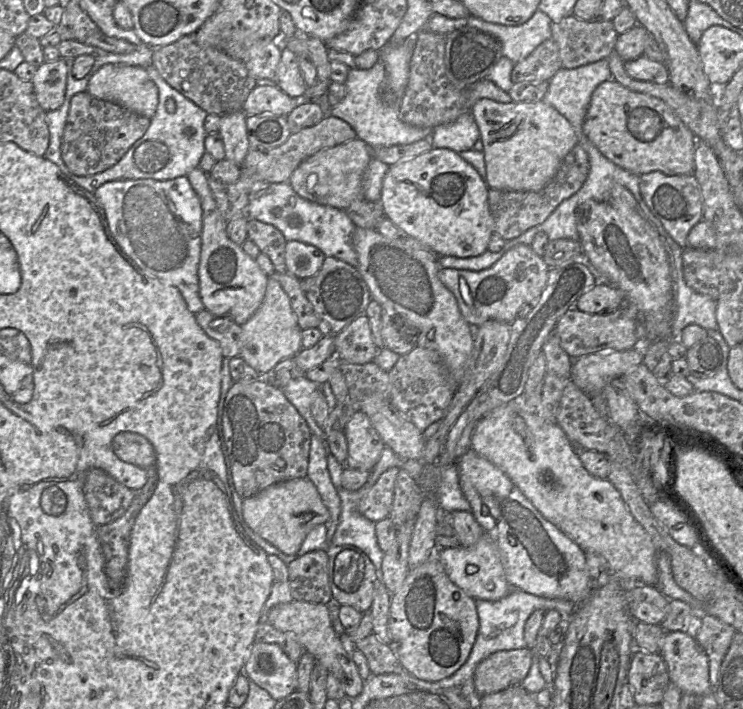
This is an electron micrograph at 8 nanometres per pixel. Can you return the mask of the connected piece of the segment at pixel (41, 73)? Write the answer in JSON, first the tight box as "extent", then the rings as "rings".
{"extent":[32,58,67,112],"rings":[[[64,58],[44,62],[32,79],[35,97],[47,112],[58,109],[64,102],[67,83],[67,64]]]}

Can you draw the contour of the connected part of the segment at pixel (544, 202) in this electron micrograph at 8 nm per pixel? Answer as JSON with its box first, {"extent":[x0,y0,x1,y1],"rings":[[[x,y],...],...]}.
{"extent":[488,144,589,241],"rings":[[[576,144],[562,161],[554,178],[540,191],[503,191],[489,189],[488,203],[494,219],[494,233],[505,241],[521,236],[529,229],[541,225],[566,199],[584,184],[589,173],[589,160],[583,148]]]}

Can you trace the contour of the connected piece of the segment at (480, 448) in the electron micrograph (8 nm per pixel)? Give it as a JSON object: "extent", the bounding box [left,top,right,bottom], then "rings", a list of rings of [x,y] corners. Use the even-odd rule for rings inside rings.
{"extent":[471,393,658,585],"rings":[[[524,393],[478,422],[472,435],[471,449],[502,470],[534,507],[583,551],[601,554],[614,576],[656,585],[658,551],[650,535],[629,512],[613,484],[608,479],[594,477],[586,471],[574,445],[556,421],[546,421],[524,411]]]}

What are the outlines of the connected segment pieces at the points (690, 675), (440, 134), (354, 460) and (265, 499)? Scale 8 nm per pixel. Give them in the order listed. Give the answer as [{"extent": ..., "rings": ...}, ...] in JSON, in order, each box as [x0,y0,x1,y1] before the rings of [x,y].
[{"extent":[660,631,713,693],"rings":[[[684,631],[666,632],[660,654],[667,664],[670,681],[682,693],[713,691],[709,681],[709,659],[696,638]]]},{"extent":[430,111,480,153],"rings":[[[469,111],[452,123],[433,130],[430,137],[434,148],[451,149],[457,153],[469,151],[480,139],[480,130]]]},{"extent":[344,410,386,470],"rings":[[[358,410],[344,428],[348,446],[348,456],[344,466],[369,470],[376,466],[386,447],[370,418]]]},{"extent":[243,477,330,554],"rings":[[[308,477],[275,483],[257,494],[243,499],[244,522],[260,537],[285,554],[296,553],[307,534],[317,525],[326,523],[330,513]]]}]

